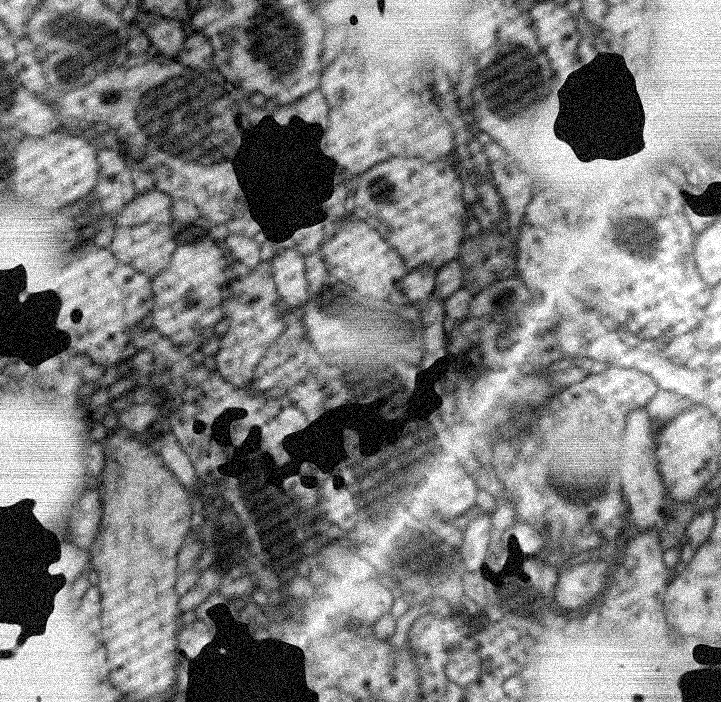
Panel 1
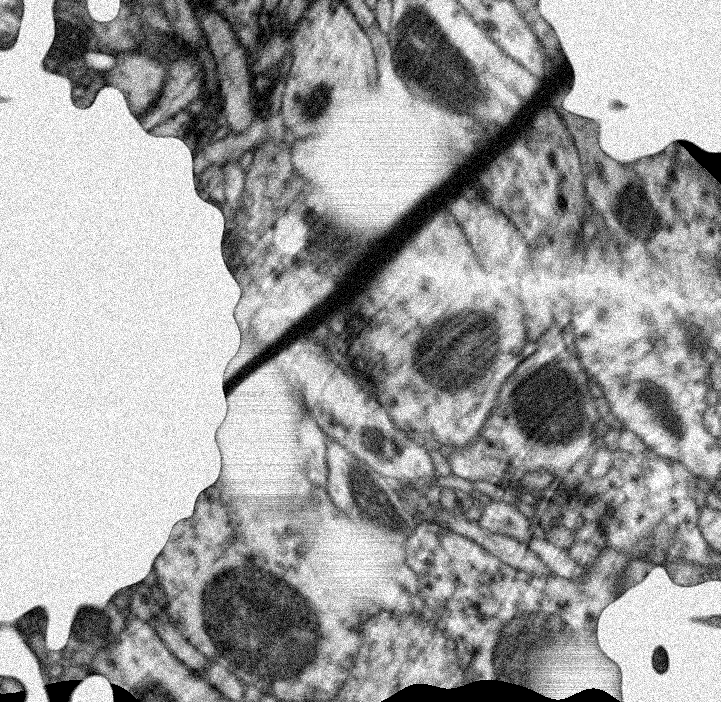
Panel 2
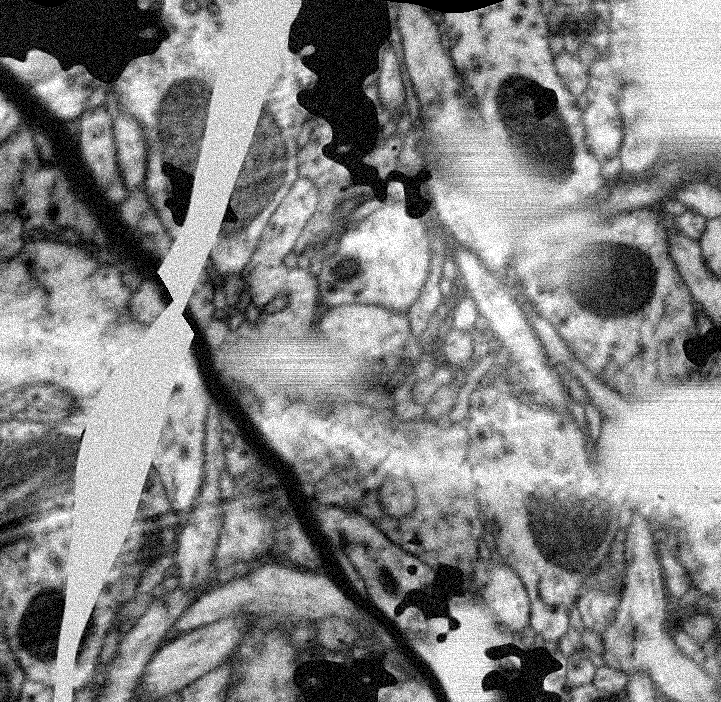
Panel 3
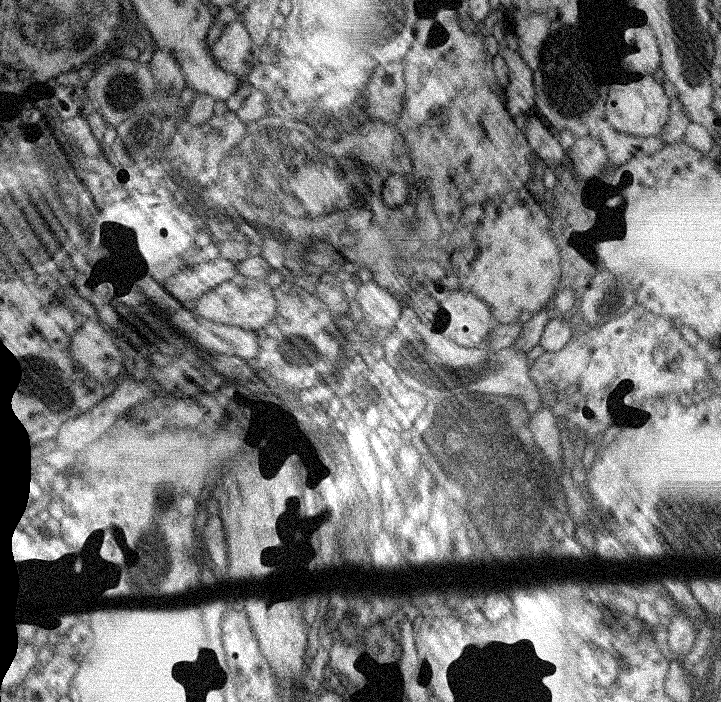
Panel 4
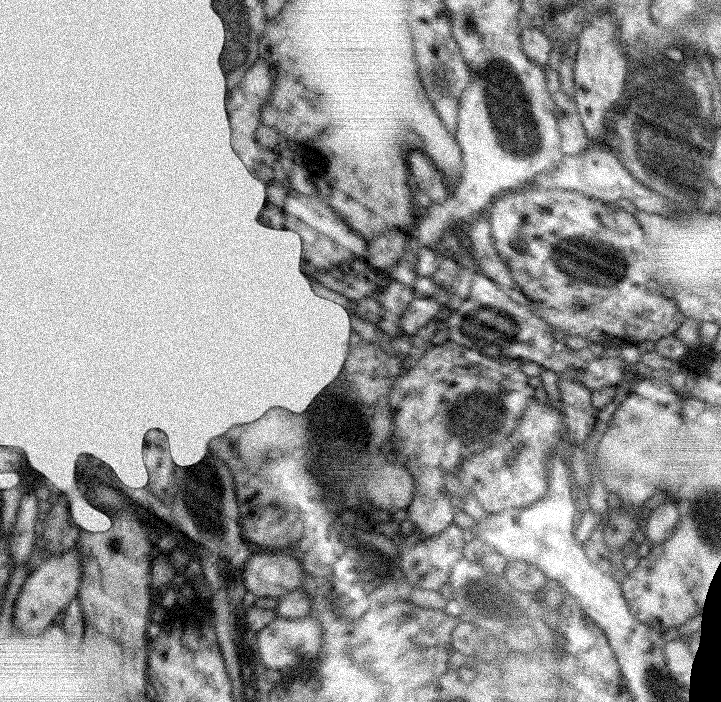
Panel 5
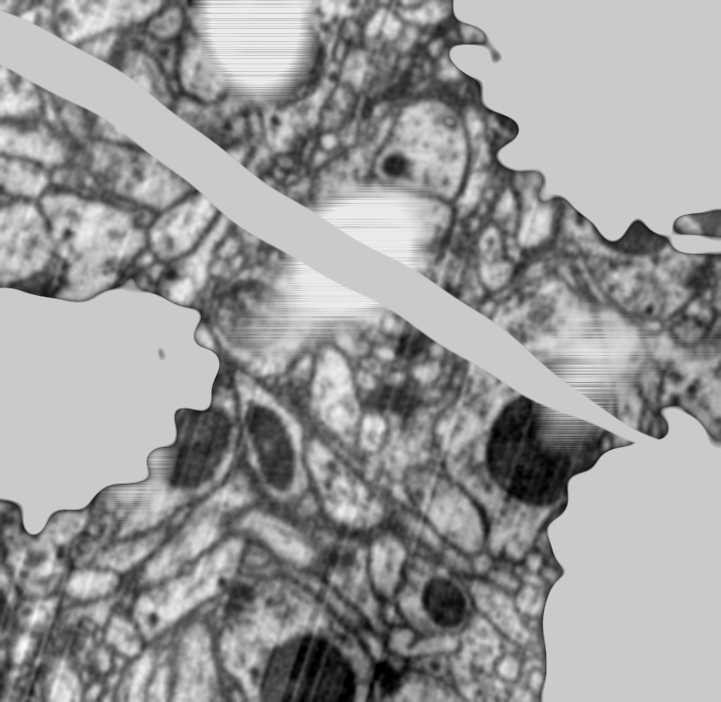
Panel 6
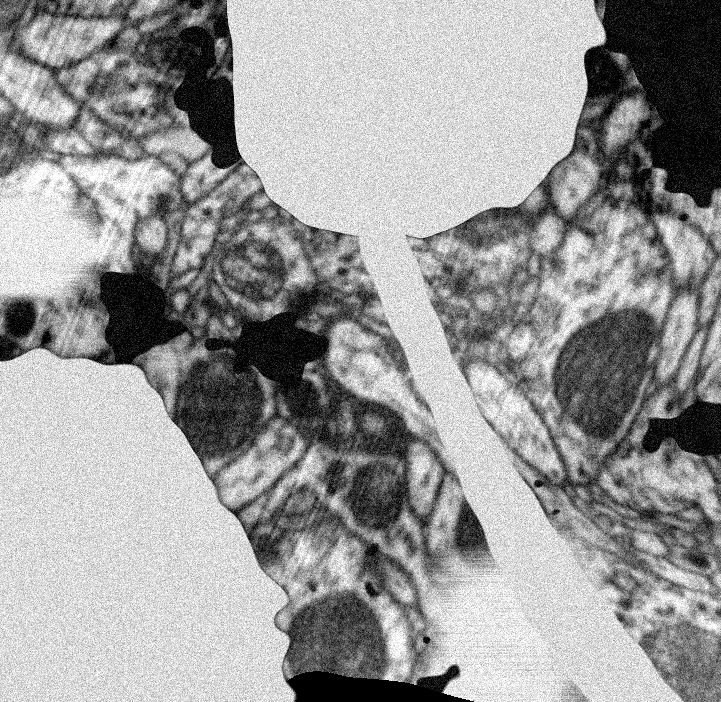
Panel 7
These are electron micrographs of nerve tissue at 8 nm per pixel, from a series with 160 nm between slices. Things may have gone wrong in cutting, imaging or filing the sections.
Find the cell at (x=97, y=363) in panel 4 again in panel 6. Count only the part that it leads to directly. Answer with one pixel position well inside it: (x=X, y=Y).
(x=99, y=244)

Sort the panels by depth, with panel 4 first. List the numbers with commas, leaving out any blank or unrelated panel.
4, 1, 5, 3, 6, 7, 2

